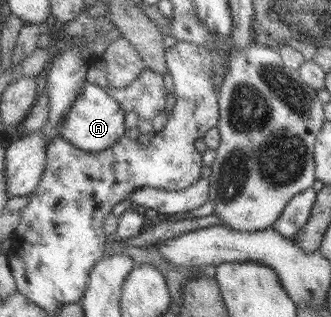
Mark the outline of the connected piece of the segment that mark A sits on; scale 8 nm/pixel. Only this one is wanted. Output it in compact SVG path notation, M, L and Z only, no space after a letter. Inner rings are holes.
M88 81L78 95L73 110L70 110L69 116L66 116L65 122L59 127L60 136L85 151L107 151L126 136L126 113L110 92Z

